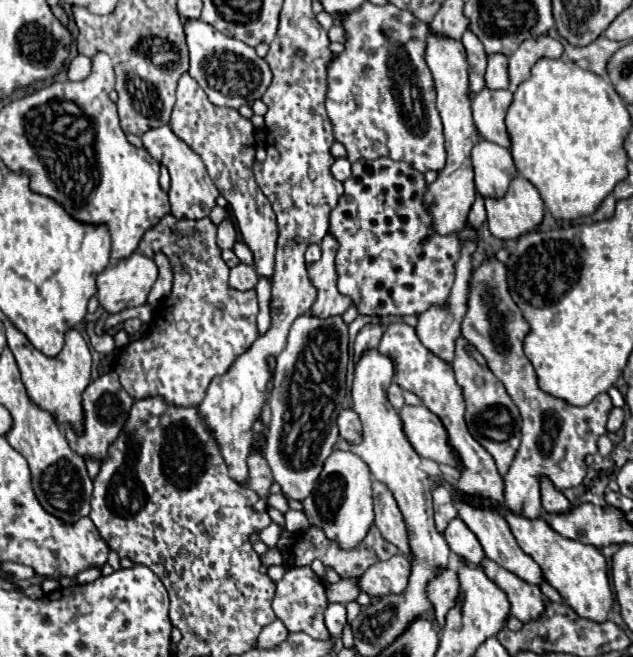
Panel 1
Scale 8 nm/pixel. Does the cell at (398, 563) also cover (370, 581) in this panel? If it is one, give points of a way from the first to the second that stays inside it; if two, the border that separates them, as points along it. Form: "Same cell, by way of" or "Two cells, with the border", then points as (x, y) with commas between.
Same cell, by way of (383, 572)

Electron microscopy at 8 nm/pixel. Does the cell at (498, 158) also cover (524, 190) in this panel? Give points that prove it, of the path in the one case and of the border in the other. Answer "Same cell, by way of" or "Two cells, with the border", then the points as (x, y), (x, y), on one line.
Two cells, with the border (484, 198), (502, 197), (502, 195), (506, 194), (506, 191), (508, 190), (508, 187), (510, 186), (512, 179), (515, 179), (517, 176), (519, 176)

